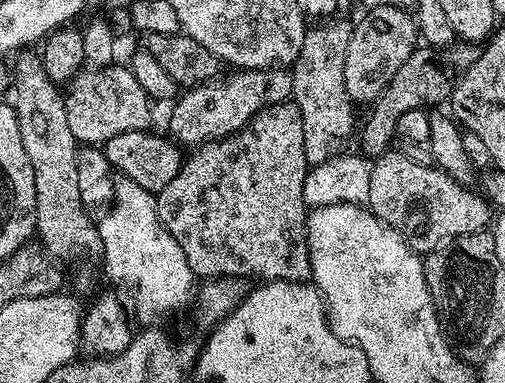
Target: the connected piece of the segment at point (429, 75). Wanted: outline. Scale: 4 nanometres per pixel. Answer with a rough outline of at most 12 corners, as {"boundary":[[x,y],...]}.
{"boundary":[[455,41],[418,48],[371,103],[359,153],[389,153],[406,112],[439,107],[478,60]]}

